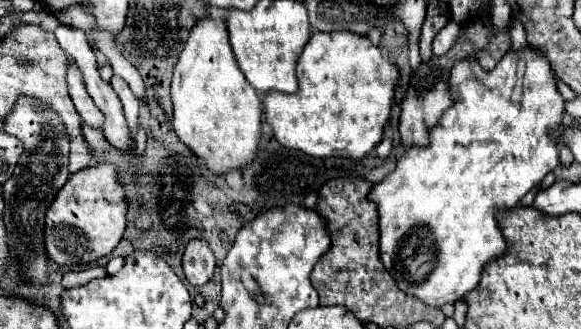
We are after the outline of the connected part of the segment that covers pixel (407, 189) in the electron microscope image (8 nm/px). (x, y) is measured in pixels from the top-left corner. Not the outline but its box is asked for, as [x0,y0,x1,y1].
[367,47,565,307]

